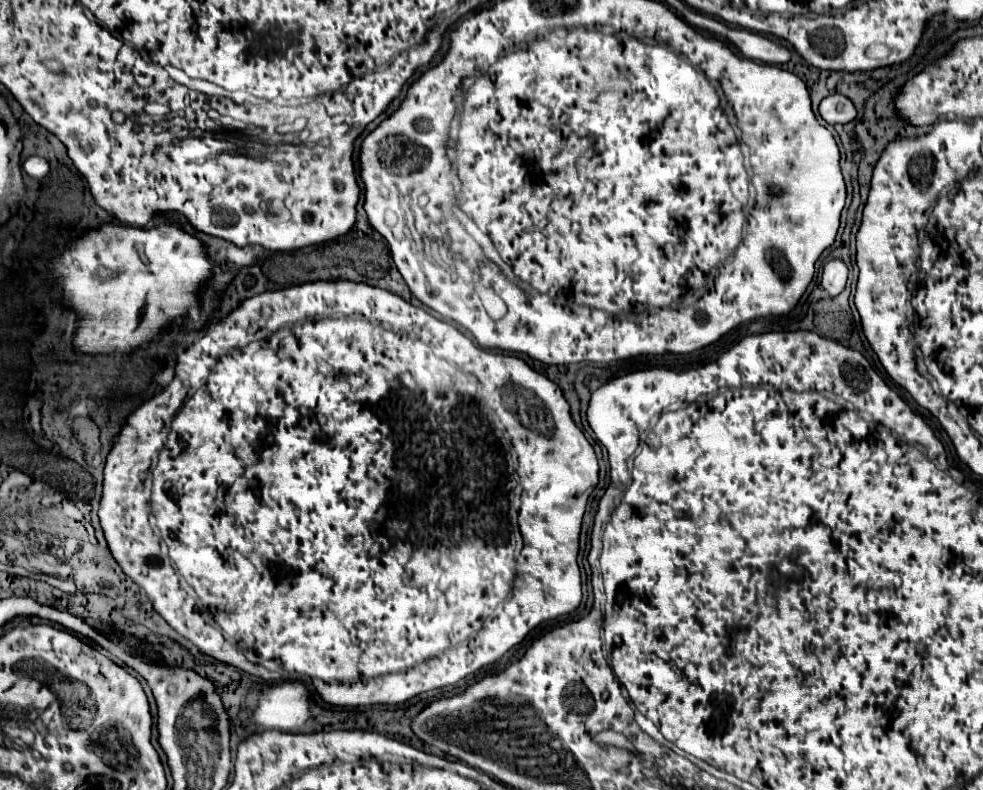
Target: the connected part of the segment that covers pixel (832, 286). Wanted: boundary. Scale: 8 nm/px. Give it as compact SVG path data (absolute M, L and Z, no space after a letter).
M830 260L826 262L824 270L822 270L822 282L820 286L830 294L830 296L838 296L848 280L848 266L842 260Z

